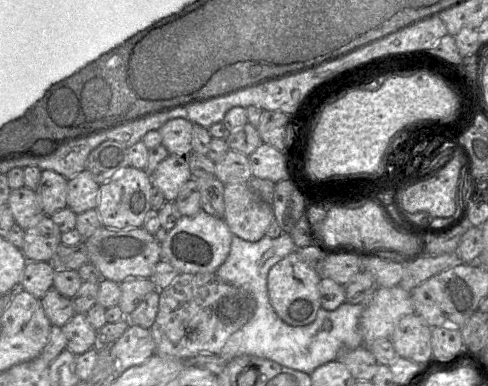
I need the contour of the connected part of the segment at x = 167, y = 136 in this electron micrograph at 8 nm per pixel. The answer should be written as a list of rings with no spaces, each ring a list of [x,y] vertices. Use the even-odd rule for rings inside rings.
[[[177,118],[165,123],[159,130],[162,145],[170,154],[187,157],[192,153],[193,124],[183,118]]]

